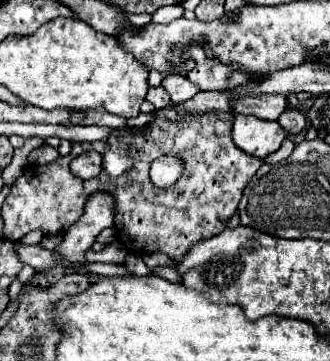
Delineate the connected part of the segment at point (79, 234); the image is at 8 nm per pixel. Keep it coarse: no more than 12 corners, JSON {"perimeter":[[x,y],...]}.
{"perimeter":[[95,192],[55,252],[69,262],[115,222],[115,198]]}

